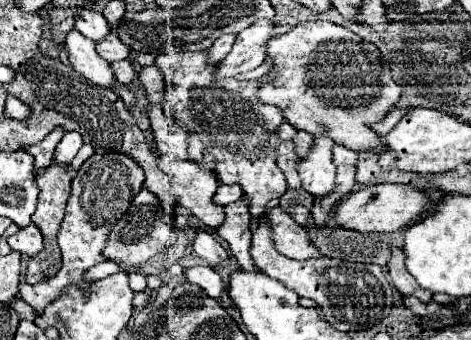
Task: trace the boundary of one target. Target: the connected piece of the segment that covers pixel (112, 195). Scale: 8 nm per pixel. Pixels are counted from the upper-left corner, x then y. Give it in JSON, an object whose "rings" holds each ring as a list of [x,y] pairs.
{"rings":[[[94,152],[78,170],[78,174],[72,180],[71,192],[61,223],[57,241],[62,248],[62,268],[60,272],[50,278],[48,282],[40,284],[20,284],[20,298],[30,304],[36,312],[42,312],[48,302],[52,302],[68,284],[78,284],[82,290],[90,290],[90,284],[84,282],[82,274],[98,264],[104,262],[102,246],[106,244],[108,232],[112,230],[114,222],[126,212],[130,206],[130,200],[142,190],[144,172],[142,168],[124,154],[118,152]]]}

